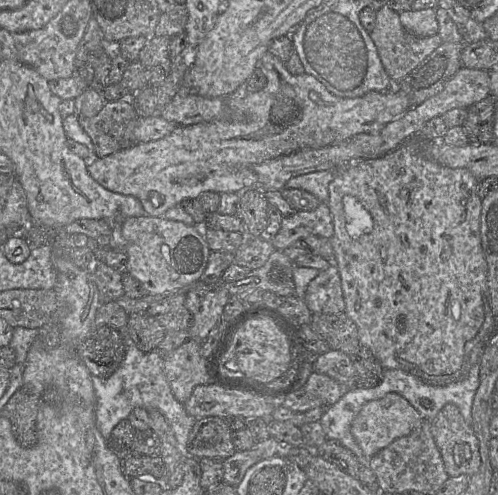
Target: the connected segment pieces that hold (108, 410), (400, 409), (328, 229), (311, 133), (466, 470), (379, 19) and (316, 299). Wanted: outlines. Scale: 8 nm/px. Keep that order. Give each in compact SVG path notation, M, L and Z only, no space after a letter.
M128 342L125 358L117 370L107 379L92 376L92 383L96 395L96 425L106 440L109 438L113 428L121 420L127 419L134 408L140 407L146 410L159 410L168 421L175 435L179 451L185 458L189 456L187 441L189 433L197 419L189 415L185 410L184 404L174 397L164 373L164 357L157 350L145 353L139 350L133 343Z
M390 392L378 400L372 400L362 406L352 421L351 433L366 458L371 458L394 440L409 435L421 415L401 395Z
M322 203L311 211L295 211L290 216L283 217L276 235L270 238L274 248L281 251L292 251L297 240L307 236L330 238L334 227L327 203Z
M269 51L260 58L258 66L266 77L265 87L254 93L239 90L224 98L232 117L178 126L171 134L159 140L136 143L106 157L92 158L87 166L89 174L111 192L137 198L146 216L160 218L185 199L197 199L204 192L241 193L245 189L258 187L258 177L253 171L255 165L300 149L318 149L360 133L377 132L411 108L405 93L395 85L385 91L370 91L360 97L343 98L329 92L320 81L306 72L292 75L285 63Z
M446 404L430 422L431 432L450 477L468 476L481 464L479 441L454 404Z
M387 4L376 12L375 26L370 32L370 37L392 83L401 81L442 43L438 33L429 37L418 37L406 31L400 23L399 13Z
M334 263L319 271L310 281L304 301L312 314L337 314L345 311L341 278Z

